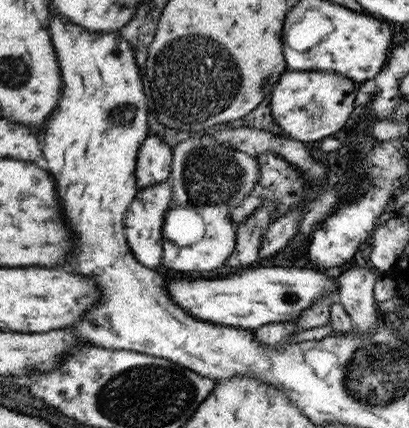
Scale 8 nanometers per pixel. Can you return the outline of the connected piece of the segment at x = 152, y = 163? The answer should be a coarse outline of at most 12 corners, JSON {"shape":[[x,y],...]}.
{"shape":[[158,135],[137,156],[140,189],[169,180],[171,148]]}

